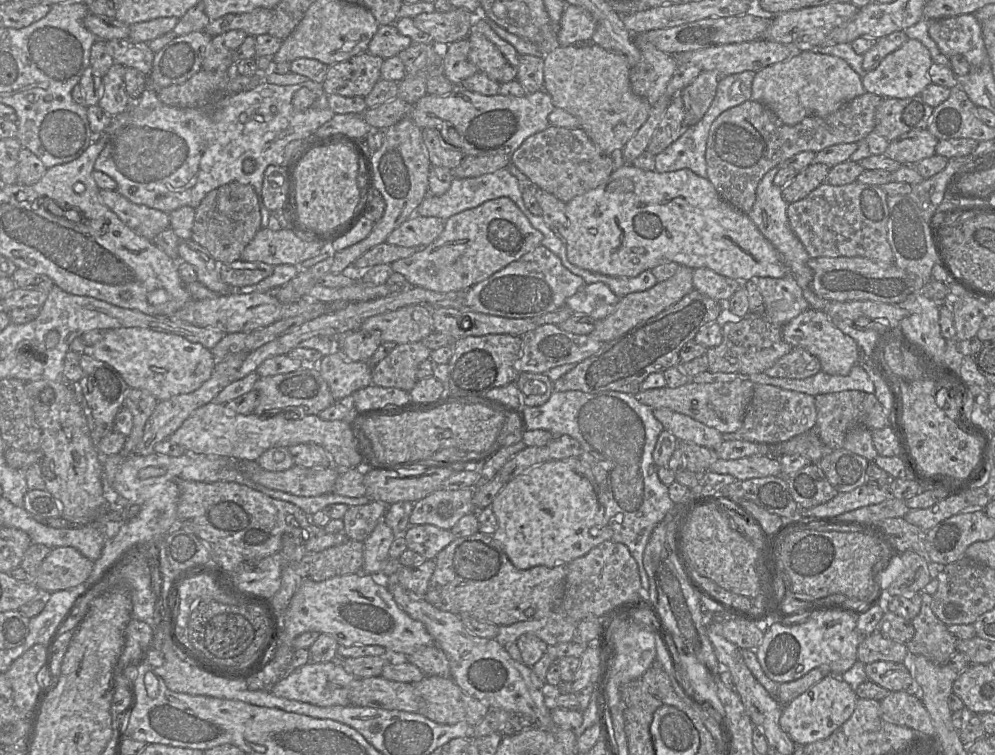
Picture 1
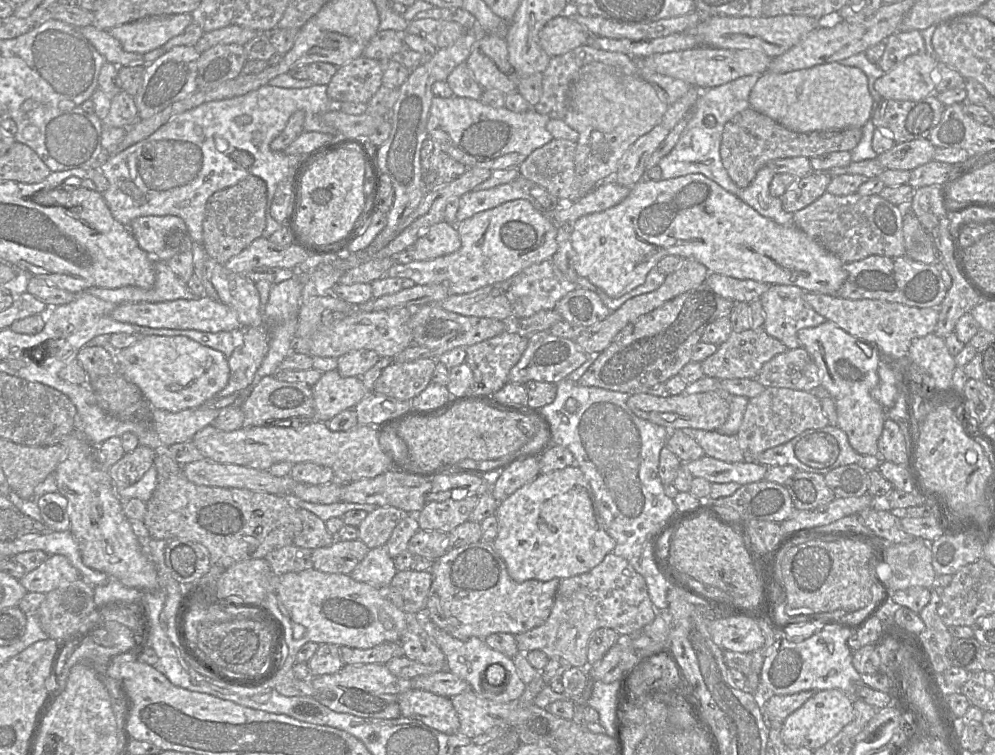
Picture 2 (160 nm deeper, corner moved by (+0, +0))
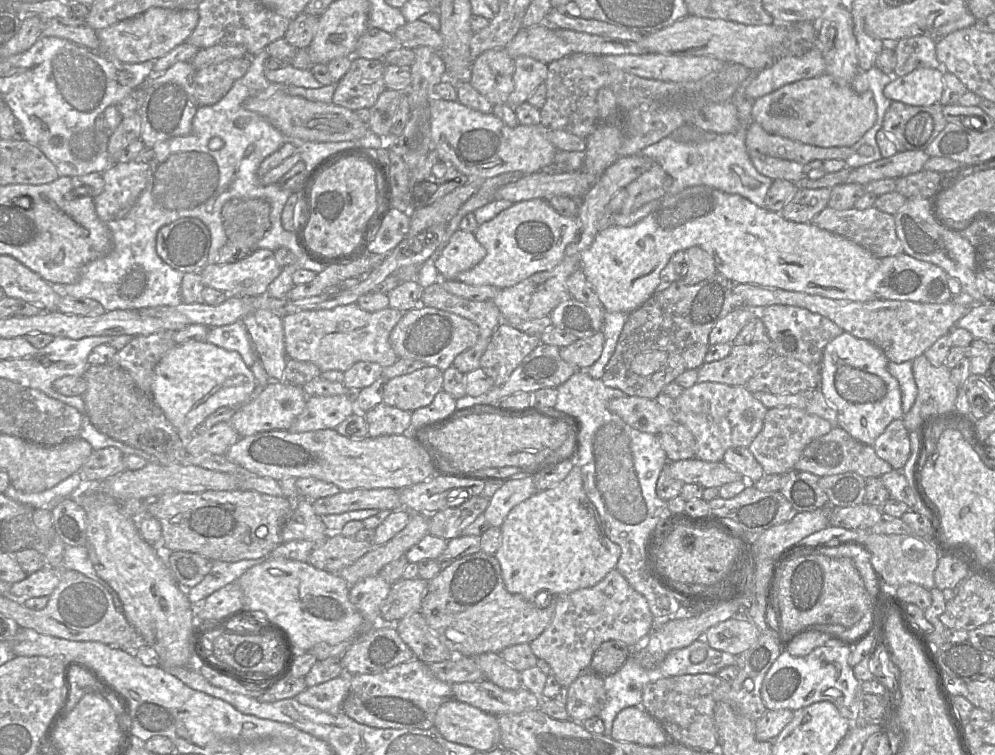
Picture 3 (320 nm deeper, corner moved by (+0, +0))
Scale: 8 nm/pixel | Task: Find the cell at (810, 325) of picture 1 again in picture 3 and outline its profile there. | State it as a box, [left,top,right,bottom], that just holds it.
[820,332,904,445]

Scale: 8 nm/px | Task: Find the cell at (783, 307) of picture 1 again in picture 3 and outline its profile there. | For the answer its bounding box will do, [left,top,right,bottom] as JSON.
[759,305,844,374]

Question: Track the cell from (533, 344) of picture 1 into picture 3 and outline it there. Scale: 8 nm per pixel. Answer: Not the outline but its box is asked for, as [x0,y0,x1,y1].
[456,343,577,411]

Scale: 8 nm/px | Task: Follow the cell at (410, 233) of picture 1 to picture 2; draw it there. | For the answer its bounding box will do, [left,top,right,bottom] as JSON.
[407,220,461,260]

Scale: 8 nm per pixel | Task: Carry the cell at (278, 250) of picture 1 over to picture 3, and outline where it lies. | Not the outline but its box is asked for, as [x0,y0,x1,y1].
[201,248,282,296]

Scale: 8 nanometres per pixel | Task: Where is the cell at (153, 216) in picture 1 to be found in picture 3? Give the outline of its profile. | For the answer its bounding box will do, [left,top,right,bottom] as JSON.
[156,217,210,273]

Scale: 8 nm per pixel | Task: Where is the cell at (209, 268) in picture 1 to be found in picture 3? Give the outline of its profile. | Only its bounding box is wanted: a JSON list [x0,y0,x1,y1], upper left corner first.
[242,310,287,381]

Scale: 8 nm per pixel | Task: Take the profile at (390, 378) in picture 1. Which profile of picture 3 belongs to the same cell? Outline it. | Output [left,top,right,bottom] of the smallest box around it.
[382,366,443,412]

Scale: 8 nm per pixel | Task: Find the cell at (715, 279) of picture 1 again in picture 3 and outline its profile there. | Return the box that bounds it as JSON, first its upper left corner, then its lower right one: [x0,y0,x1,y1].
[732,282,971,363]

